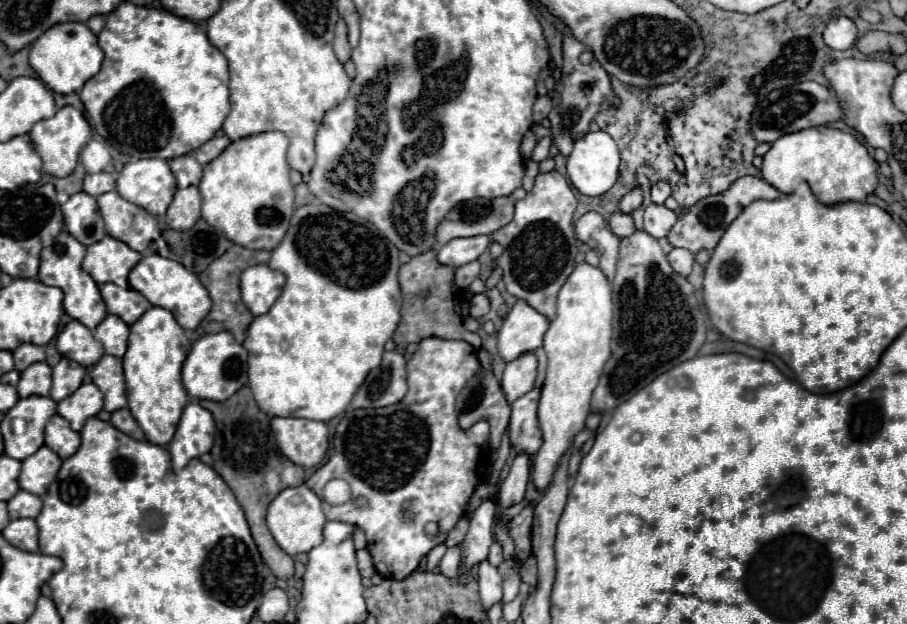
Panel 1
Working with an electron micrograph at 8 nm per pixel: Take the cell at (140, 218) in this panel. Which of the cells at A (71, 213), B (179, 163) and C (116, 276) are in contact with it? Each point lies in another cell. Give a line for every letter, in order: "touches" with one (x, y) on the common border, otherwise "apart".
A: touches (100, 216)
B: apart
C: touches (125, 243)

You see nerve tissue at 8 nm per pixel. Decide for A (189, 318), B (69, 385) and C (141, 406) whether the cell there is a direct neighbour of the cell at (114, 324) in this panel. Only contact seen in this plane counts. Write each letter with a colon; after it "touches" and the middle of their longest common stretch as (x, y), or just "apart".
A: apart
B: apart
C: touches (127, 342)

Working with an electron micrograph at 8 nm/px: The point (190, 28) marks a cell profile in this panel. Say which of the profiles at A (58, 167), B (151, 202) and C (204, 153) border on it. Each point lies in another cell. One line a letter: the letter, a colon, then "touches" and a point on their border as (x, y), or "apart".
A: touches (88, 122)
B: touches (149, 157)
C: touches (204, 142)

